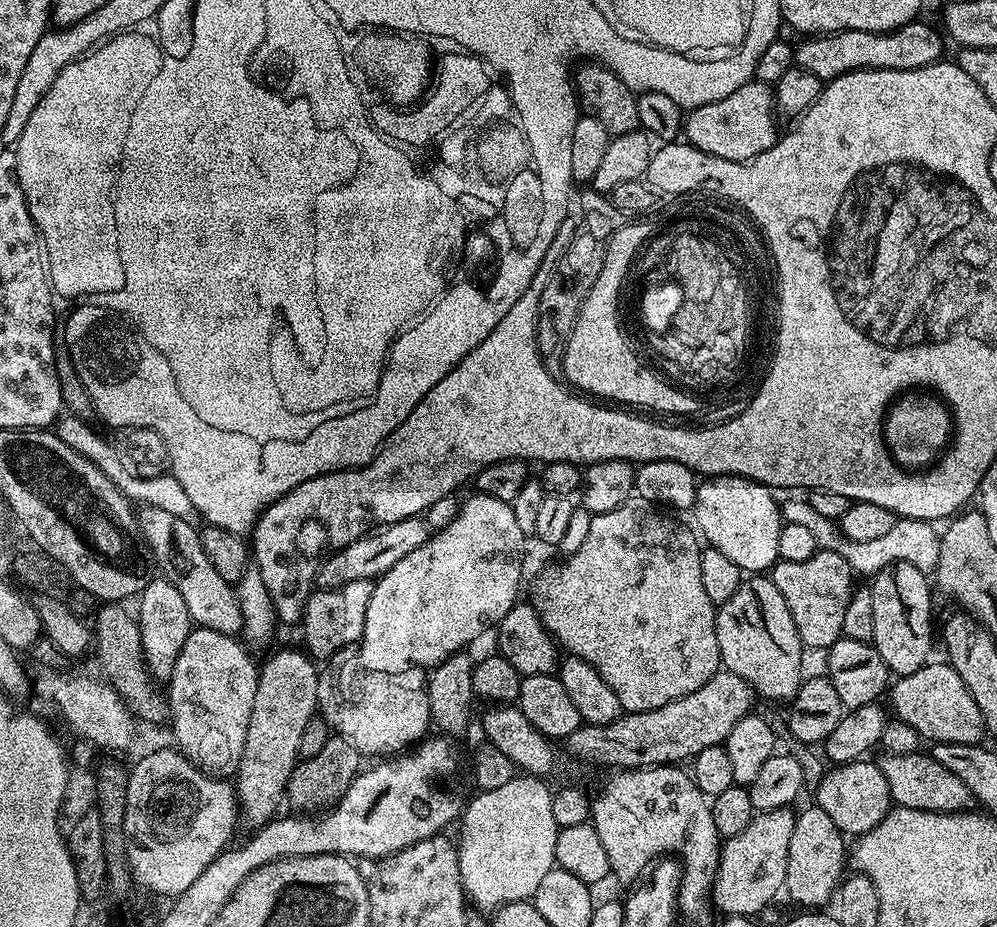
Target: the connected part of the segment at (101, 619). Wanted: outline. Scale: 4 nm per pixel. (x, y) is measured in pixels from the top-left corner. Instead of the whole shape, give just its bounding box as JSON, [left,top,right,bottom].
[94,602,170,725]

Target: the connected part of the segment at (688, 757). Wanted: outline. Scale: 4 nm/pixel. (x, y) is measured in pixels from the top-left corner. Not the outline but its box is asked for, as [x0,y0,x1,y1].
[566,670,754,770]

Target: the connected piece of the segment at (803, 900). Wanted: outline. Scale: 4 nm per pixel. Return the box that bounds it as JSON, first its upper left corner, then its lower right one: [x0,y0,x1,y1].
[784,806,846,910]

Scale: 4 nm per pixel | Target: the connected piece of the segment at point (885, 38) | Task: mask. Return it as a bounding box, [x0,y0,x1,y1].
[795,22,946,81]

